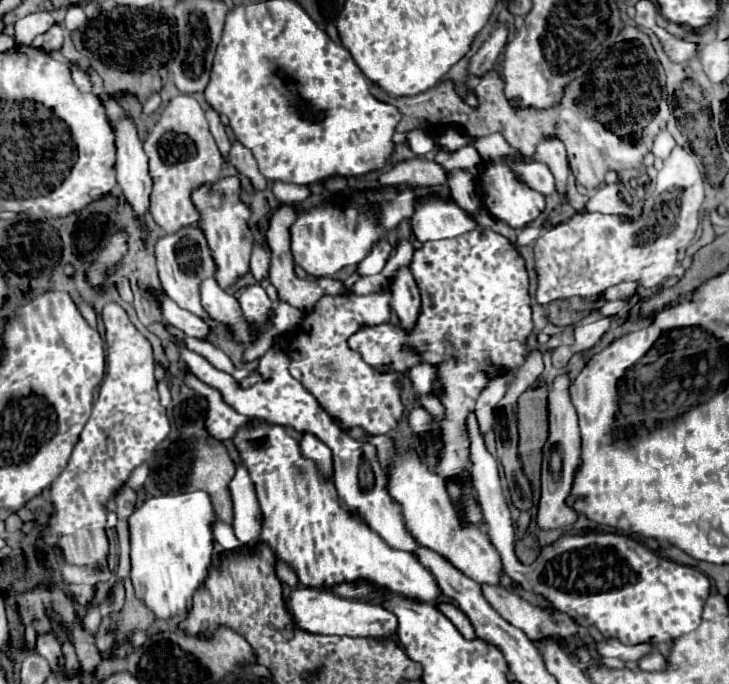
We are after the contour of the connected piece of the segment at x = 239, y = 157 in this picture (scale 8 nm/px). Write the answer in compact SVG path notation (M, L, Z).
M239 141L233 143L233 147L231 147L231 165L253 183L255 191L267 189L267 179L259 173L253 153L247 147L243 147Z

